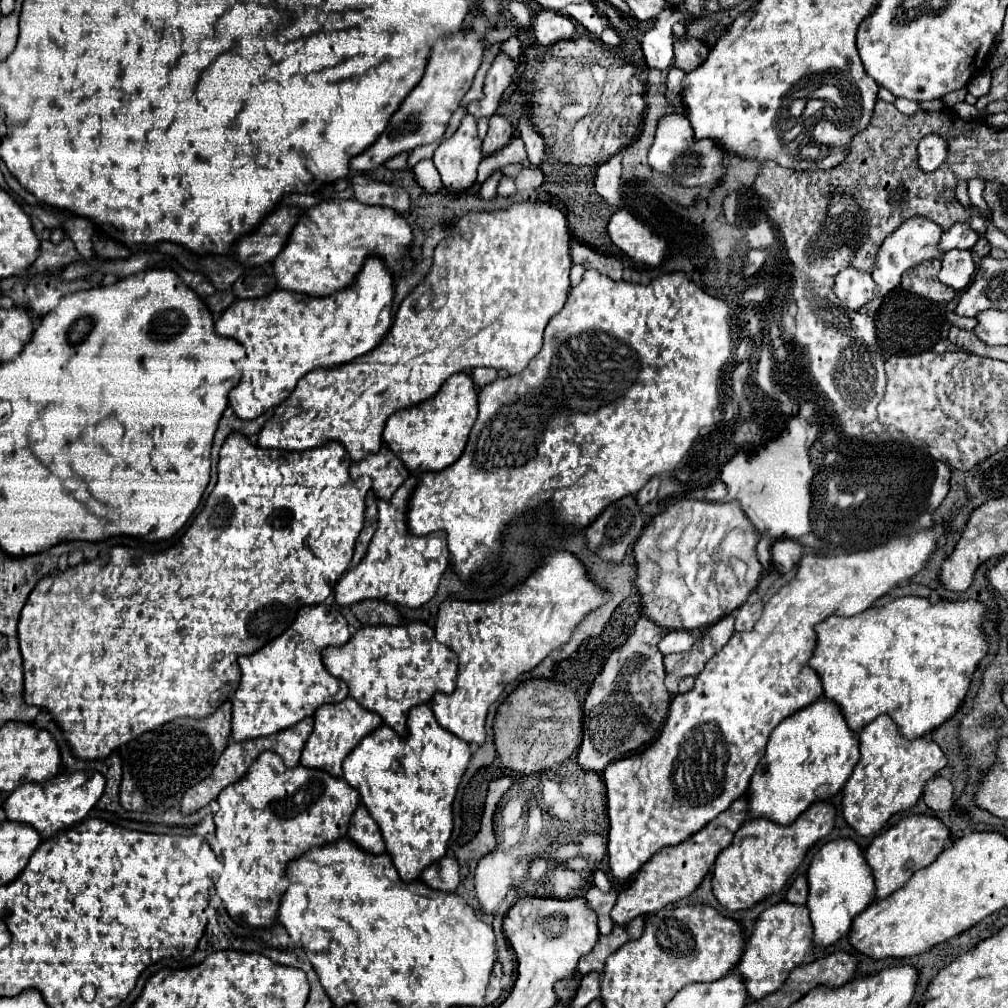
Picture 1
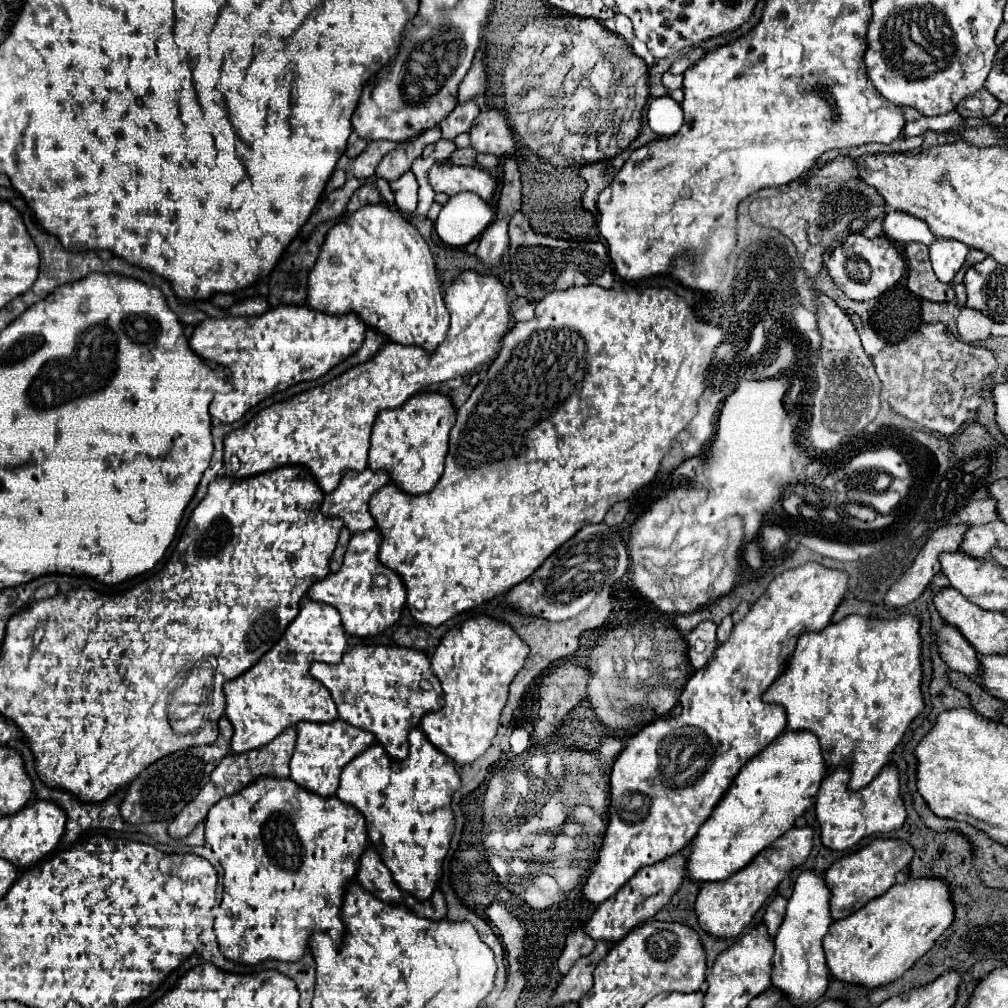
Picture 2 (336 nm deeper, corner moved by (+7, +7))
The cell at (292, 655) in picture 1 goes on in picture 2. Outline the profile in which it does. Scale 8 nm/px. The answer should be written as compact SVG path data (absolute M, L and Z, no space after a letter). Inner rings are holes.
M304 596L304 600L300 600L300 614L292 620L292 624L288 626L284 636L280 638L280 642L274 644L268 650L268 654L264 654L248 672L244 672L238 678L228 680L224 684L226 716L234 726L232 750L236 754L242 754L246 750L266 746L270 740L274 740L278 734L282 734L284 728L296 726L302 720L310 720L310 722L332 722L332 720L336 720L338 712L336 712L334 700L328 694L328 690L316 678L310 676L310 664L314 660L340 662L344 650L346 650L346 632L342 628L340 614L330 604L322 604L322 602L316 602L316 600L310 600L308 596Z

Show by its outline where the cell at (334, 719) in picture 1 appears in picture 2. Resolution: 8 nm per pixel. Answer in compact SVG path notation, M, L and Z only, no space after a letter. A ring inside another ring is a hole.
M340 718L326 724L300 722L296 724L296 730L298 740L290 762L290 778L298 786L304 786L306 790L316 792L320 796L334 796L338 790L338 778L342 768L376 742L376 736L372 732L364 732L362 728L356 728Z

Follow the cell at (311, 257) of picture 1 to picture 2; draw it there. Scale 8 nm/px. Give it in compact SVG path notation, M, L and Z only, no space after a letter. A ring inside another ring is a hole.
M366 204L360 210L348 214L336 222L320 248L316 266L308 276L308 306L326 314L348 314L358 312L358 316L392 342L416 344L426 350L434 350L436 344L444 340L448 328L448 312L442 300L440 282L434 268L434 258L426 240L420 236L414 224L410 224L400 210L388 204Z

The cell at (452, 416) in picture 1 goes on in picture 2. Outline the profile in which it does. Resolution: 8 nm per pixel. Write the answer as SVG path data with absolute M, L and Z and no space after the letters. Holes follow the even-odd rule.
M422 392L400 408L382 410L372 428L368 466L372 466L372 470L388 470L392 482L406 492L422 494L432 490L444 472L454 412L450 398L438 392Z

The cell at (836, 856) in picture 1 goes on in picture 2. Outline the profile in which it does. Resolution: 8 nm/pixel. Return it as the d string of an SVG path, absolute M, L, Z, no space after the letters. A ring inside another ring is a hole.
M804 870L796 884L794 892L786 906L784 922L774 938L774 958L772 958L772 986L782 990L794 1006L812 1002L820 998L828 988L828 966L826 956L822 950L822 938L828 932L828 926L832 924L830 914L830 898L832 892L828 890L828 884L822 876L818 876L814 870Z

